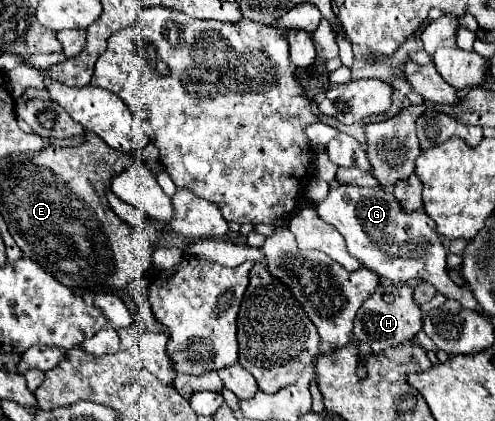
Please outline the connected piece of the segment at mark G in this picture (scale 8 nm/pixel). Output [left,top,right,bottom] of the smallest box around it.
[316,186,478,310]

